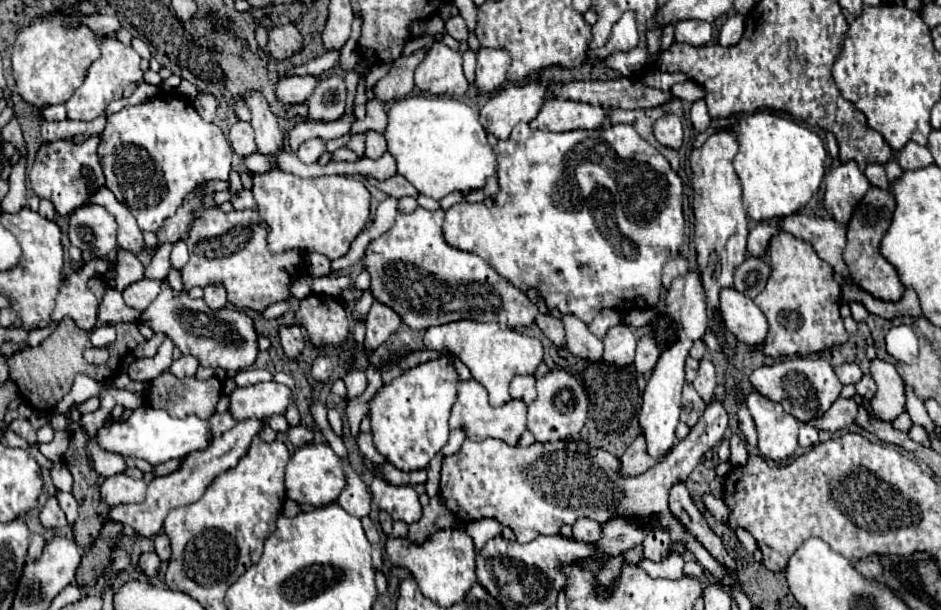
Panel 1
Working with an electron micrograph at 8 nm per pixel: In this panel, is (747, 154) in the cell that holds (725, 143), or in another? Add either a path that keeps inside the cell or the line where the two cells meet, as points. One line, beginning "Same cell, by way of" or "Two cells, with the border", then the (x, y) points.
Two cells, with the border (692, 148), (700, 148), (712, 133), (717, 133), (719, 130), (736, 132), (739, 149), (733, 164), (742, 184), (744, 207), (751, 221)

